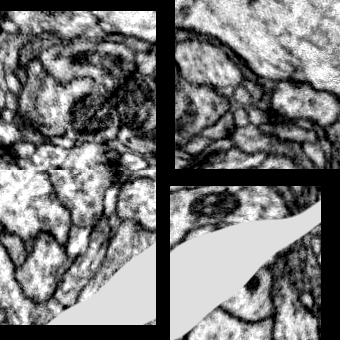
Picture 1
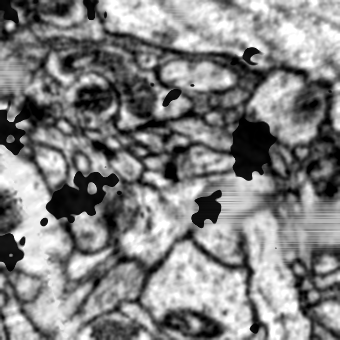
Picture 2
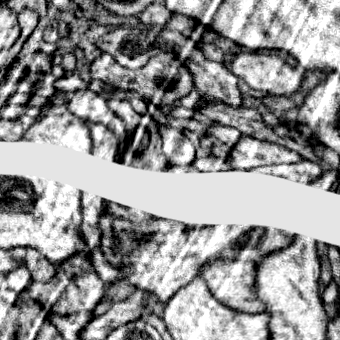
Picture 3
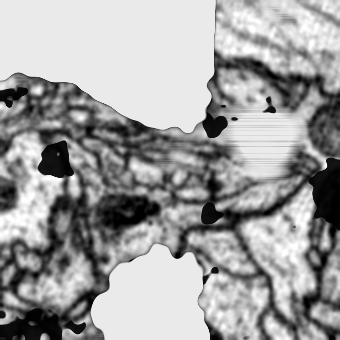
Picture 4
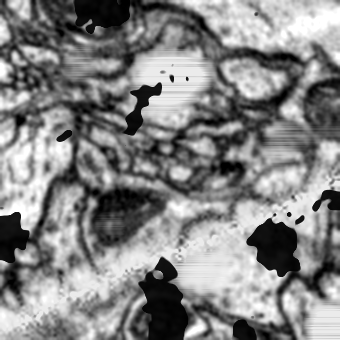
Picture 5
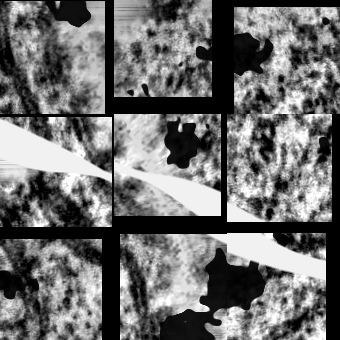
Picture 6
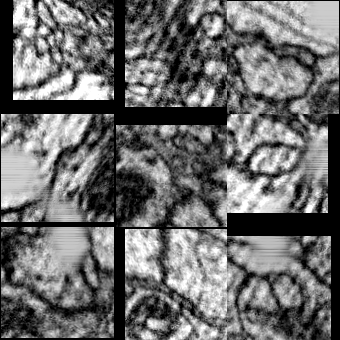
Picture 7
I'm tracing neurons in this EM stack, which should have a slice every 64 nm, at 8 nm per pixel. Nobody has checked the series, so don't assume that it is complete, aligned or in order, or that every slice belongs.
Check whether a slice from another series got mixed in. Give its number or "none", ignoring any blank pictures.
6

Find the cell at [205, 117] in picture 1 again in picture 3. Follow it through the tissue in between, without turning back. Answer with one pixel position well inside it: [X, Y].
[130, 48]

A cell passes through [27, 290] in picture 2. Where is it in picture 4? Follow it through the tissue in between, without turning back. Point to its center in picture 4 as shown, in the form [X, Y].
[27, 262]

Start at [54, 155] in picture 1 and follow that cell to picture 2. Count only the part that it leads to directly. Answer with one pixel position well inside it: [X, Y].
[91, 225]

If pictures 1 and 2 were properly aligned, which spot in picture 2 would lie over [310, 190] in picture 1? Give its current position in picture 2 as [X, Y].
[301, 177]

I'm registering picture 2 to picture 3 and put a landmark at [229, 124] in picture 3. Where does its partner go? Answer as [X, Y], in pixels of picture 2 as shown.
[168, 128]

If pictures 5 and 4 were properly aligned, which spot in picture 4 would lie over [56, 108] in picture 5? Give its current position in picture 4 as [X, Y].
[51, 120]

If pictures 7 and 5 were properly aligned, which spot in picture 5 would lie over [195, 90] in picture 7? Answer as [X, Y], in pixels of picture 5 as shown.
[181, 119]

